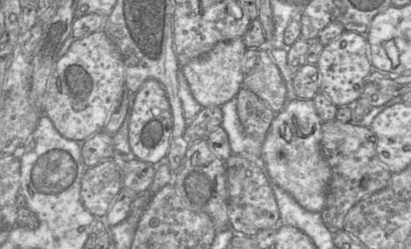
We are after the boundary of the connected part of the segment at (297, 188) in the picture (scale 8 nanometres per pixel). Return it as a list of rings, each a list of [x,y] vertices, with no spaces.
[[[313,99],[287,101],[273,118],[261,147],[262,166],[271,182],[289,193],[304,209],[320,213],[331,181],[331,169],[321,149],[322,123]]]

